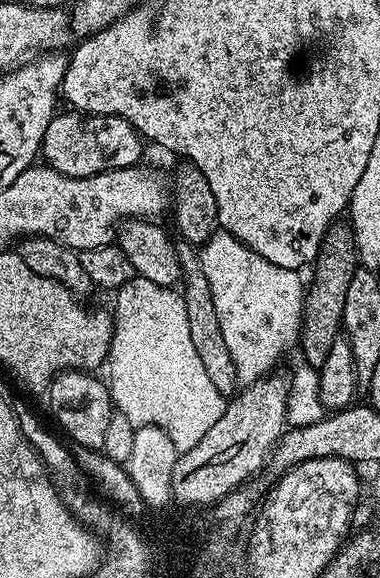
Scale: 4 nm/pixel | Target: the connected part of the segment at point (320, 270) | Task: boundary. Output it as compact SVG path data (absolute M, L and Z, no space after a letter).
M338 221L328 229L321 242L317 258L311 264L313 280L308 280L305 293L305 310L301 313L301 355L306 364L321 368L327 361L331 345L342 334L343 305L347 305L347 289L351 277L355 277L359 266L357 243L353 239L353 229L348 222Z

